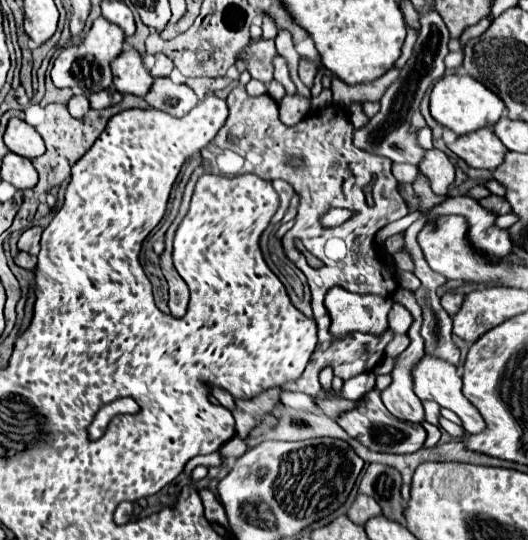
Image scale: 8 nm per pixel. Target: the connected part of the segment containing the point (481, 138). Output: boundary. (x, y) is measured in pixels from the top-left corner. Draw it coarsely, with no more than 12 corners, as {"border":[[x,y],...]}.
{"border":[[491,128],[459,136],[449,150],[471,168],[495,170],[507,152]]}

